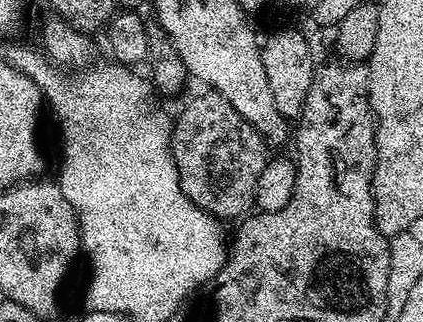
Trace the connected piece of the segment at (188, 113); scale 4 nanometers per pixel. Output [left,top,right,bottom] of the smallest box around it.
[171,89,270,220]

